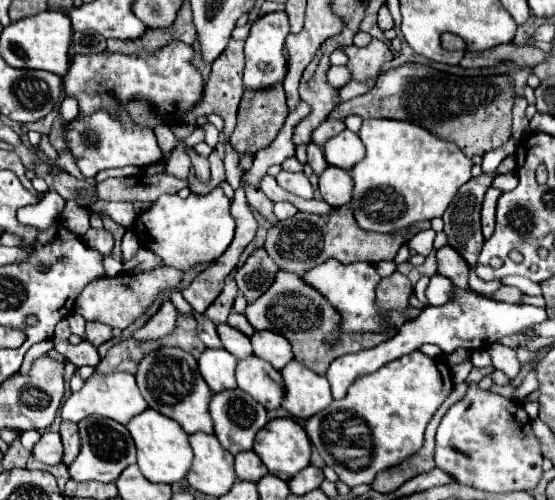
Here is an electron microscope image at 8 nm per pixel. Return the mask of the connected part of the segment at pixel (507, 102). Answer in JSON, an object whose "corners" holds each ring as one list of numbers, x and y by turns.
{"corners":[[406,63,396,69,388,69,380,73,376,87,360,97,354,97,350,101,340,103,330,117,346,119,348,115,360,115,362,119,402,119,412,121,422,127,426,127,430,133,454,141,468,157,484,155,486,151,504,145,512,135,512,97,514,89,508,77,456,77,456,75,444,75,436,69,430,69,426,65]]}

